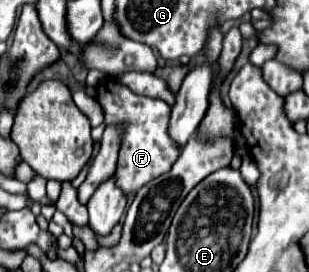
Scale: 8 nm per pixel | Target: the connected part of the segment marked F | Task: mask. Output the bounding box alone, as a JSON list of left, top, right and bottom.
[97,76,179,192]

